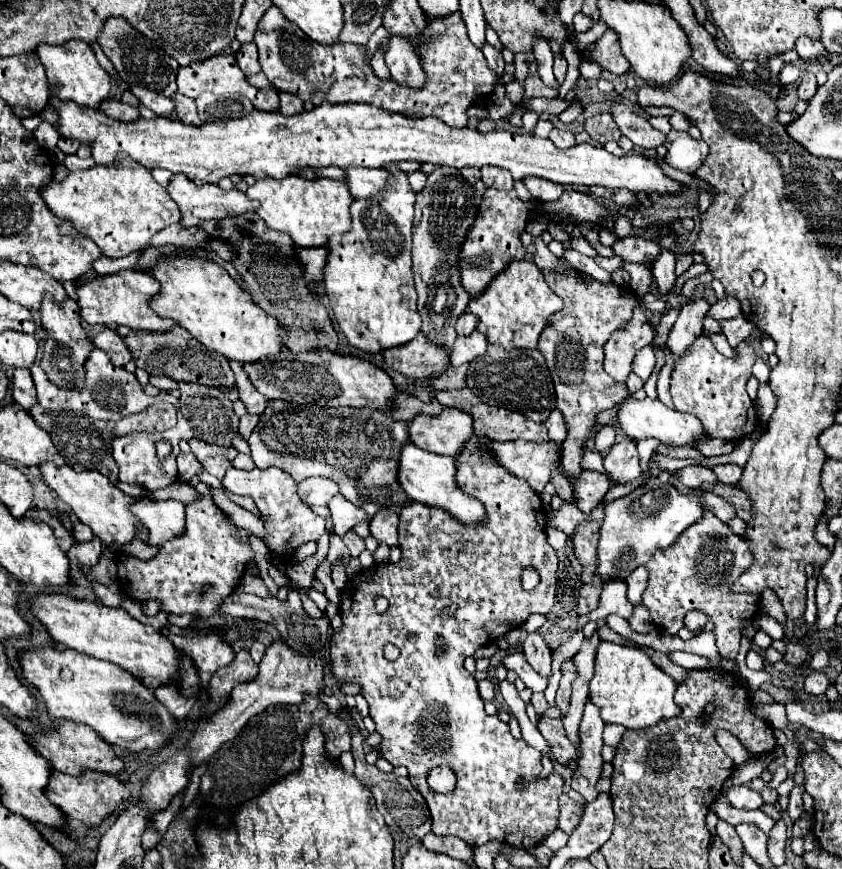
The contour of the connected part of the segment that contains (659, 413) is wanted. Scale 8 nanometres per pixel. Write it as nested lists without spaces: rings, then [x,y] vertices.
[[[648,397],[642,399],[642,401],[628,399],[628,401],[624,401],[624,405],[618,411],[618,419],[620,419],[622,433],[626,433],[634,441],[652,437],[652,439],[658,439],[664,445],[698,449],[700,439],[708,439],[706,427],[700,423],[700,419],[696,419],[696,415],[674,411],[674,409],[666,407],[660,399],[648,399]]]

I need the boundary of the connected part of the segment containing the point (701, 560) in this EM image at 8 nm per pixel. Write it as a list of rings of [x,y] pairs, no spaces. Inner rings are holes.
[[[708,513],[708,515],[704,515],[704,519],[700,523],[694,523],[692,527],[688,527],[688,531],[684,531],[680,535],[680,539],[676,539],[676,543],[672,543],[672,547],[656,551],[652,555],[652,559],[644,565],[648,569],[648,587],[642,593],[642,603],[648,607],[652,621],[670,635],[676,635],[684,627],[684,617],[690,609],[704,611],[708,615],[710,623],[714,625],[712,633],[716,635],[718,655],[722,659],[732,661],[732,659],[736,659],[738,649],[740,649],[742,621],[746,617],[754,617],[758,613],[758,597],[756,595],[730,593],[732,579],[736,579],[736,575],[740,575],[744,569],[748,569],[748,563],[752,563],[752,555],[750,555],[744,539],[734,535],[726,523],[722,523],[718,517]]]

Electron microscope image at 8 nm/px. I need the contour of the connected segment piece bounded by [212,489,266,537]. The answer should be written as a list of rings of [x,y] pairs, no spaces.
[[[212,489],[212,497],[214,497],[214,503],[216,503],[218,507],[222,507],[222,509],[234,519],[234,523],[236,523],[238,527],[244,527],[244,529],[252,531],[254,535],[262,535],[262,537],[266,535],[264,523],[262,523],[256,515],[252,515],[250,511],[246,511],[246,509],[242,509],[240,505],[232,503],[220,489]]]

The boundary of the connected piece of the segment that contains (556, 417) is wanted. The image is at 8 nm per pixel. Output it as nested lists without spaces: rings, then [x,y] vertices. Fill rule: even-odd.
[[[554,409],[554,411],[550,413],[550,417],[546,419],[544,425],[546,425],[546,429],[548,429],[550,439],[552,439],[556,445],[560,445],[560,443],[566,439],[566,423],[564,423],[564,419],[562,419],[562,415],[560,415],[558,409]]]

